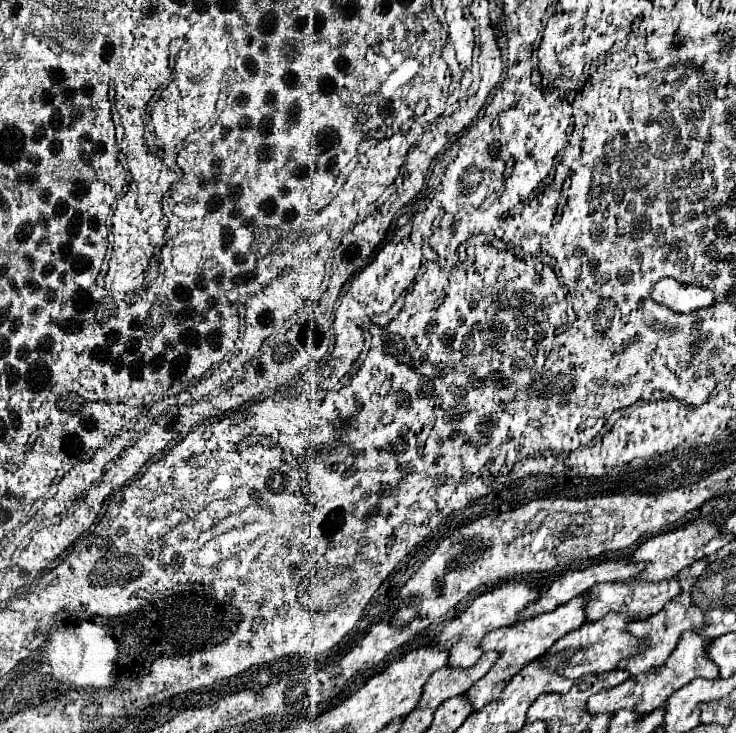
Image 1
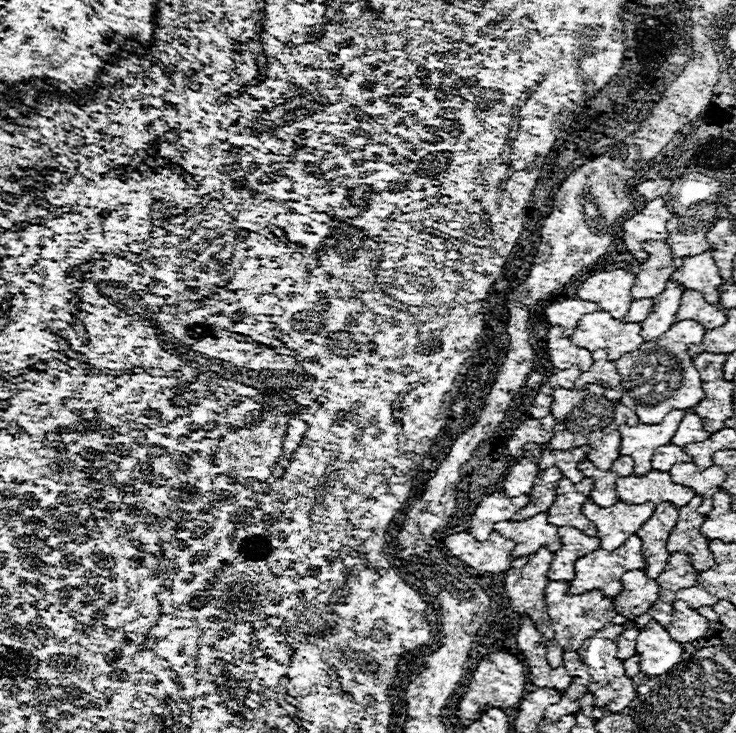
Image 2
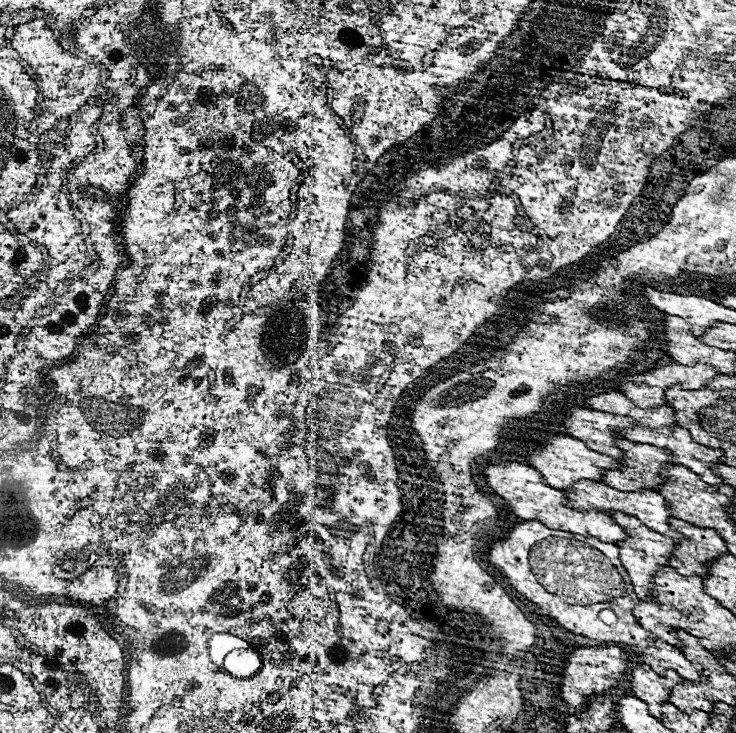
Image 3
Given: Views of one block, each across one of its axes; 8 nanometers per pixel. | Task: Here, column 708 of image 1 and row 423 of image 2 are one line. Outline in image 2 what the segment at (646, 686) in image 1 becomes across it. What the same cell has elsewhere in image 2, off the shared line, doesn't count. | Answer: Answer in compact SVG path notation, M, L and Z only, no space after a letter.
M672 412L668 414L668 418L664 418L662 424L656 424L656 426L648 426L648 424L620 426L620 436L622 436L620 454L634 458L636 476L648 474L652 470L654 450L672 440L682 418L684 418L684 412Z

